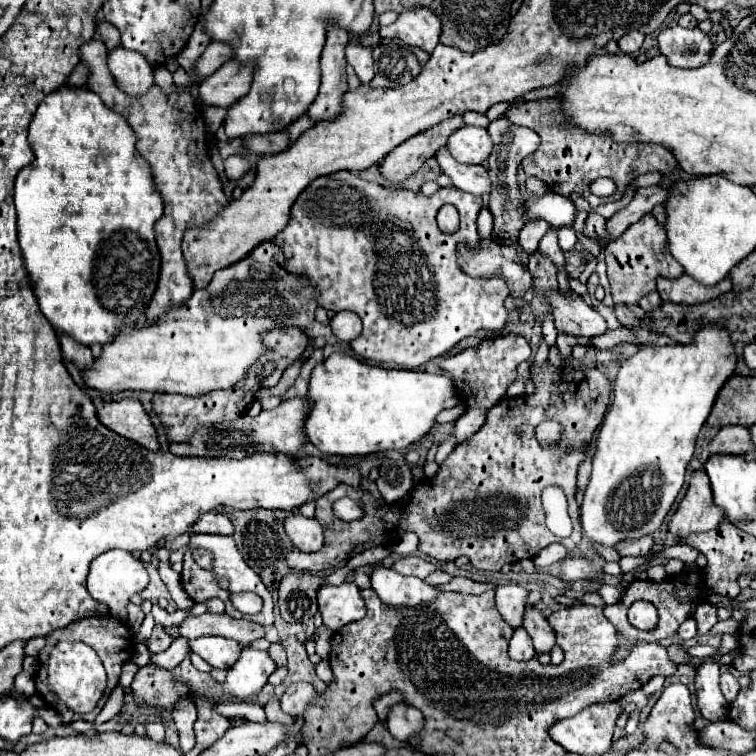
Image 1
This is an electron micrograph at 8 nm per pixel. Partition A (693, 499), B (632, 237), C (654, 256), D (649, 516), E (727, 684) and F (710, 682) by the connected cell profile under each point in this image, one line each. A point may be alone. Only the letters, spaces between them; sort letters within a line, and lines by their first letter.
A
B C
D
E
F

